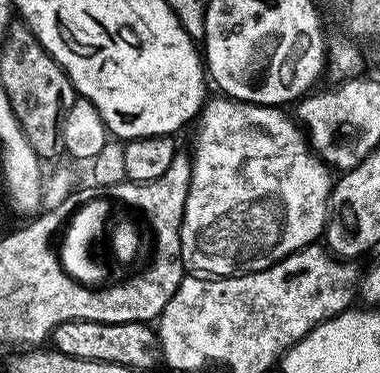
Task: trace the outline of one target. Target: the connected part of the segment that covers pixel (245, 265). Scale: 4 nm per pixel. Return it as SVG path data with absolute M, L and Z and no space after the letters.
M228 97L210 98L202 107L196 120L197 144L191 150L193 168L191 169L191 189L187 193L187 205L183 209L181 222L181 259L186 268L193 273L204 273L209 277L240 275L250 271L262 271L278 263L283 257L299 249L316 244L324 236L325 222L329 219L329 195L335 182L329 164L313 154L311 144L302 128L292 118L284 115L281 107L260 107L257 103L241 103Z

